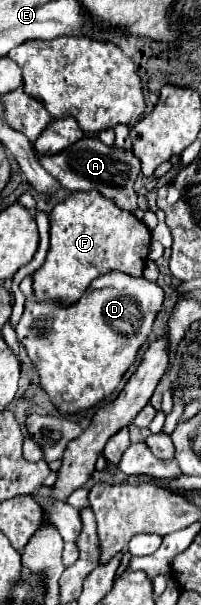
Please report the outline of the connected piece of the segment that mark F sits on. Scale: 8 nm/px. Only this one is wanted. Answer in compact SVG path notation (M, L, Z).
M99 191L71 193L51 211L49 221L49 253L43 267L33 273L33 291L37 301L71 305L81 299L93 279L109 271L121 271L133 277L143 273L151 245L149 229L133 213L121 211L119 207L113 207L113 203L107 203Z

